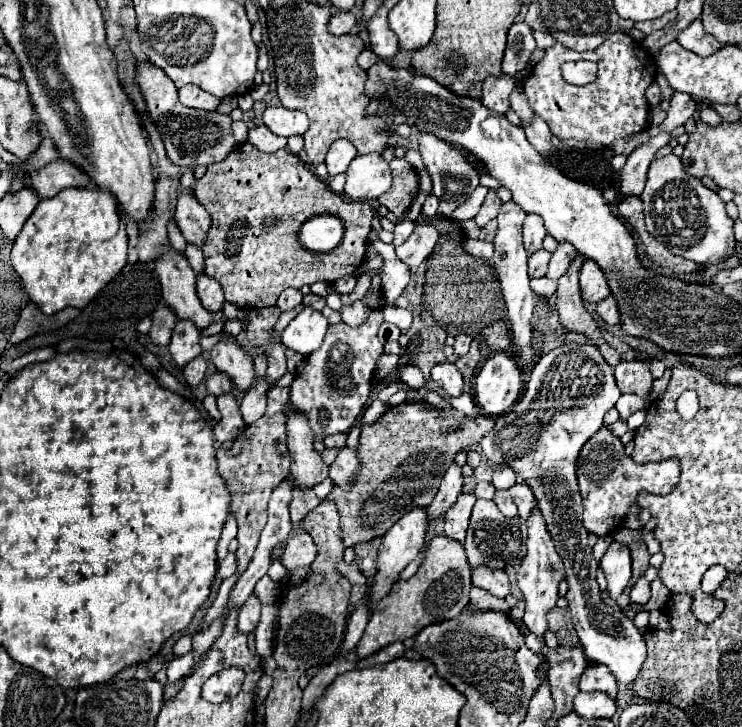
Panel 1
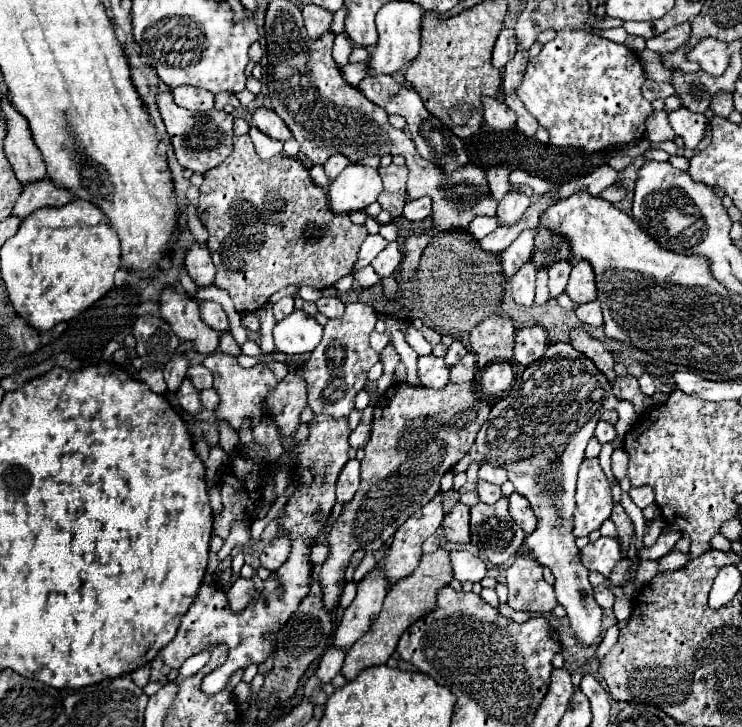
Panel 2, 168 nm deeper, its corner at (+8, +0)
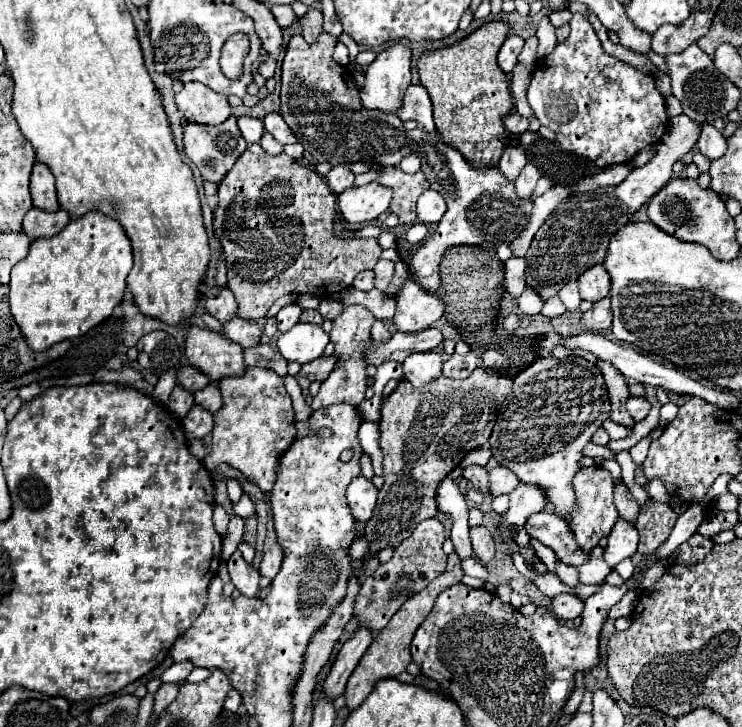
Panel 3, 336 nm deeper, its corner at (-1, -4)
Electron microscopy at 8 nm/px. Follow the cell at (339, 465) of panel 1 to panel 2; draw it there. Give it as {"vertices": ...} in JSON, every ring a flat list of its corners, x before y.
{"vertices":[[349,460,337,480,337,502,347,504,359,490,359,460]]}

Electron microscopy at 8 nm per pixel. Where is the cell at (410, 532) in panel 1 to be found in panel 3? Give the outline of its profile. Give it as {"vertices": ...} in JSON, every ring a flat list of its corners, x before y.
{"vertices":[[360,626,340,648,336,662,324,682,324,694,328,694,332,700,344,692,344,686,354,672,356,664,360,662,362,654,368,650,370,642,374,640,374,632,368,626]]}

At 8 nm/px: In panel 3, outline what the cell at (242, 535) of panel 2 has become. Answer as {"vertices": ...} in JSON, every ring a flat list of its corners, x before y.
{"vertices":[[236,550,230,560,226,562,228,564,228,572,230,572,230,578,234,582,234,586,242,592,242,596,246,598,256,598,258,596,258,582,260,582,260,574,258,570,248,564,239,550]]}

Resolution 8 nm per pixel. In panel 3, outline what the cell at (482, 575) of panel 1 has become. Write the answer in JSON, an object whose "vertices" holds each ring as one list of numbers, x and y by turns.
{"vertices":[[448,476,440,488,438,488,438,508,446,514,452,516,452,534,450,540,454,542,456,554,464,560,472,556,472,546,468,538,468,506,466,506,466,496,460,492,458,484]]}

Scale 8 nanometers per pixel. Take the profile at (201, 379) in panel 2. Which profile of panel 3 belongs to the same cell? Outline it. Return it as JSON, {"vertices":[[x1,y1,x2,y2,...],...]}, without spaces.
{"vertices":[[184,366,180,368,178,372,178,384,182,384,186,390,190,392,196,392,196,390,202,390,210,384,212,380,208,380,208,376,204,376,198,368,192,368,192,366]]}

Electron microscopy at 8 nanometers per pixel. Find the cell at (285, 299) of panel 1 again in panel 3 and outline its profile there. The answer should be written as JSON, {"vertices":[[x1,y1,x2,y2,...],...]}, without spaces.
{"vertices":[[296,302,284,306,284,308,276,314,278,330,280,330,280,332,288,332,288,330,300,320,300,314,302,314,302,308,300,308]]}

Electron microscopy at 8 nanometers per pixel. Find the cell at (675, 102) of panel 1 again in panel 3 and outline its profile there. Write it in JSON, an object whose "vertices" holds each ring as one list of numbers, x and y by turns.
{"vertices":[[702,124,700,136,698,136,698,140,696,140,696,146,698,146,698,150,700,150,704,156,708,156,710,160,720,158,720,156,724,156,724,152,726,152,726,140,724,140,722,132,718,132,712,124]]}

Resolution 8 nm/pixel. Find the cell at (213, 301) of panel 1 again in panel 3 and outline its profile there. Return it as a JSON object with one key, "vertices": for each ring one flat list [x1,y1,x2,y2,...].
{"vertices":[[234,316,234,320,228,320,228,324,222,324,222,328,224,328,224,336,240,344,242,348,258,346,262,340,262,328,256,322,242,320,238,316]]}

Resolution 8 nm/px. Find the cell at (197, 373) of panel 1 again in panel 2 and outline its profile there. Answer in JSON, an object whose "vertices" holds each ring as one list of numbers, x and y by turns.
{"vertices":[[185,378,179,392,177,392,177,400,179,400,179,406,183,412,187,414,199,414,203,410,203,404,199,400,199,392,191,386,191,382]]}

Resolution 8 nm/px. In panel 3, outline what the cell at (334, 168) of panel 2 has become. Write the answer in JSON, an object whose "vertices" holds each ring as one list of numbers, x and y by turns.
{"vertices":[[334,166,334,168,328,172,326,182,328,182,328,186,332,188,332,192,340,194,340,192,344,192,346,188,350,188,350,186,354,184,354,174,350,172,348,166]]}

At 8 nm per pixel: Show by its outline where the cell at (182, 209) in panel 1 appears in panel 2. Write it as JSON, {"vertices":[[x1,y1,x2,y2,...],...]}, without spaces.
{"vertices":[[193,242,193,248,185,258,185,268,197,286,211,286,215,280,217,270,215,264,211,262,209,248,205,244]]}

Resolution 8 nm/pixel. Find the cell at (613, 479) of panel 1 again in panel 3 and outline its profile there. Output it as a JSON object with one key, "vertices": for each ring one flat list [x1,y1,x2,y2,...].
{"vertices":[[590,466,590,468,582,468,576,478,572,480,574,490,576,490,576,510,572,514,570,520,570,528,574,532,576,544,590,552,602,536,608,536,610,530,614,528,616,520,618,520,618,512,614,506,614,482,610,478,610,472,602,466]]}

